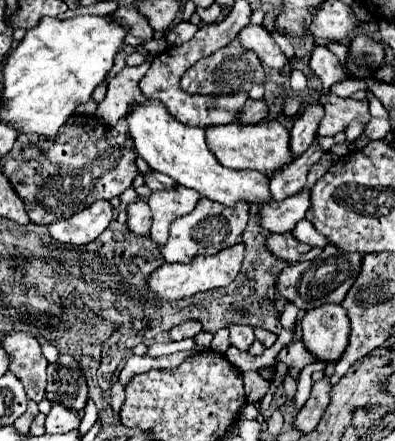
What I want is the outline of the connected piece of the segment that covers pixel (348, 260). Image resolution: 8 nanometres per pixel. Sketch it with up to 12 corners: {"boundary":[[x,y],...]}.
{"boundary":[[322,248],[288,266],[276,288],[300,310],[340,304],[362,256]]}

